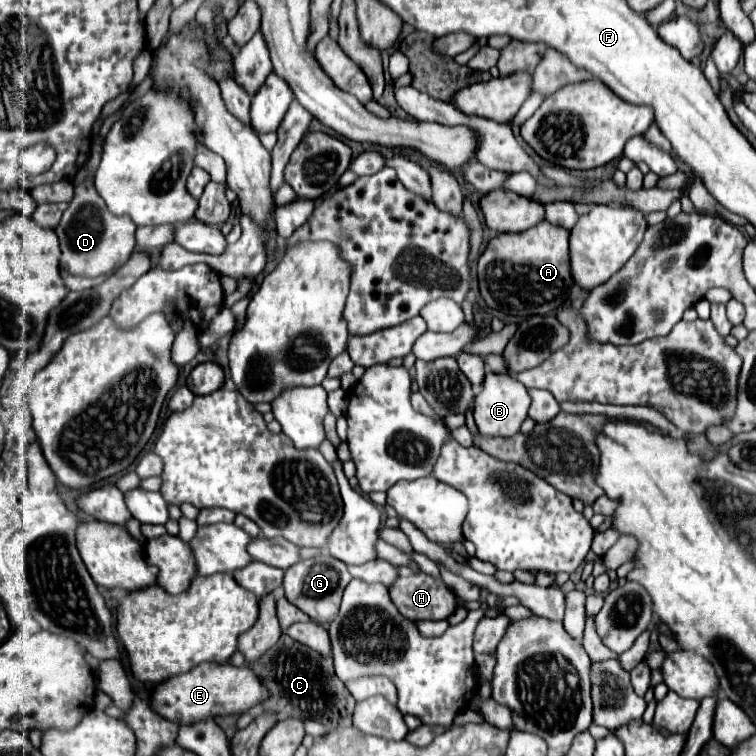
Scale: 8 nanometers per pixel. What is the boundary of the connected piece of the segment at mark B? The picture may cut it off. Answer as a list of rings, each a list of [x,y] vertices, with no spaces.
[[[490,372],[486,374],[482,382],[480,394],[476,394],[472,414],[474,414],[474,422],[482,436],[514,436],[516,432],[520,432],[520,426],[528,414],[528,406],[530,406],[530,396],[524,384],[520,384],[510,374]]]

